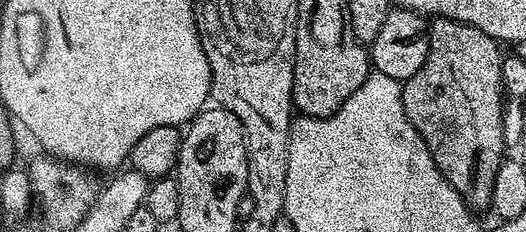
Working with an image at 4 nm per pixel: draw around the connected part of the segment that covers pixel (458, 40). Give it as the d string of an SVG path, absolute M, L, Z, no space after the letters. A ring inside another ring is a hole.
M443 16L431 19L429 26L428 58L424 66L420 66L420 70L416 70L416 74L412 74L412 78L402 84L404 114L408 114L408 122L412 122L420 138L424 138L434 159L435 168L439 168L445 174L446 181L462 193L463 200L471 209L489 209L493 198L492 186L496 182L496 170L500 170L508 151L502 121L504 52L501 52L503 49L499 41L484 34L484 30L476 30L476 26L468 26L464 22L456 22Z

